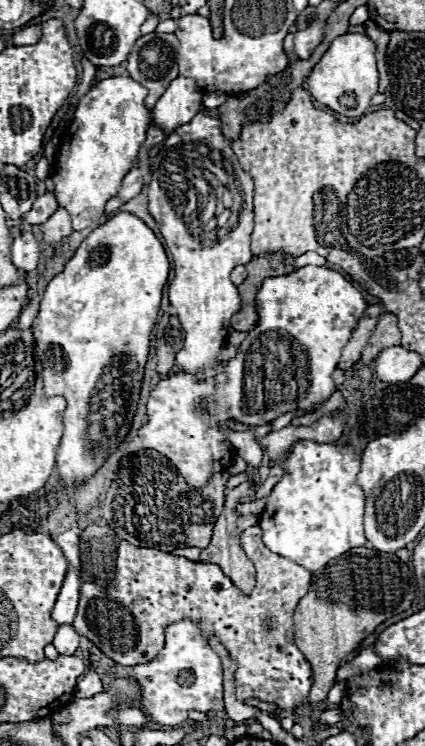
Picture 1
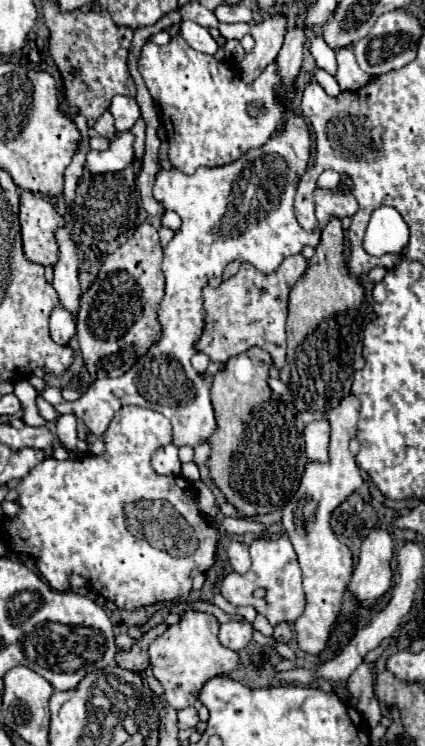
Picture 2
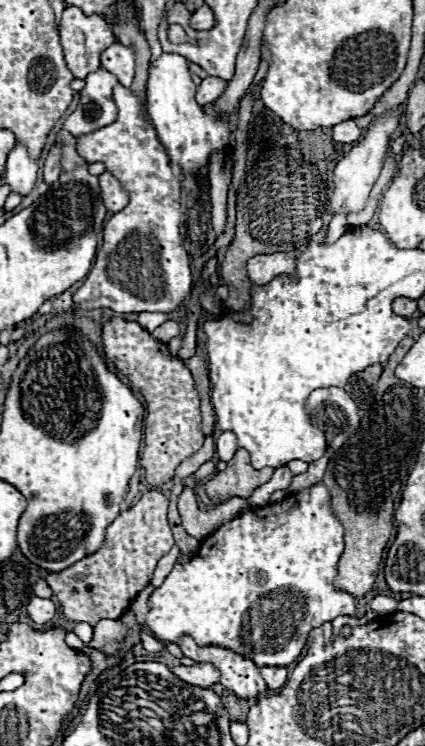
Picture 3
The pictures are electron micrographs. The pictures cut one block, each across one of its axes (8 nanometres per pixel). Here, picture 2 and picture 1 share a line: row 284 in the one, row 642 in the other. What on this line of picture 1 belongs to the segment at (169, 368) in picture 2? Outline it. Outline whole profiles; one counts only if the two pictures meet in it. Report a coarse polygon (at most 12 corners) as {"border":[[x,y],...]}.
{"border":[[190,620],[136,664],[142,712],[164,730],[224,710],[220,658]]}

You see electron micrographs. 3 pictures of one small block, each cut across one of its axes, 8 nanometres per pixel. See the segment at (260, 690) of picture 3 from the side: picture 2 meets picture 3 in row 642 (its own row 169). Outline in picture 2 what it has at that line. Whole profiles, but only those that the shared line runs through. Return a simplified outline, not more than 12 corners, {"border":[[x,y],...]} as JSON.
{"border":[[174,36],[138,72],[174,168],[230,164],[284,118],[276,64],[244,84]]}

